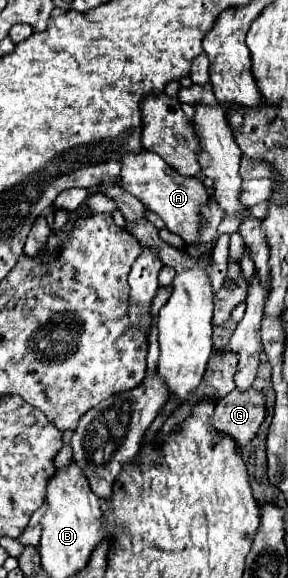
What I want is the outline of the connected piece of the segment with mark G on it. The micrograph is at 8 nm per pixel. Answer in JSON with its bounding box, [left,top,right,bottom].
[212,390,264,446]

